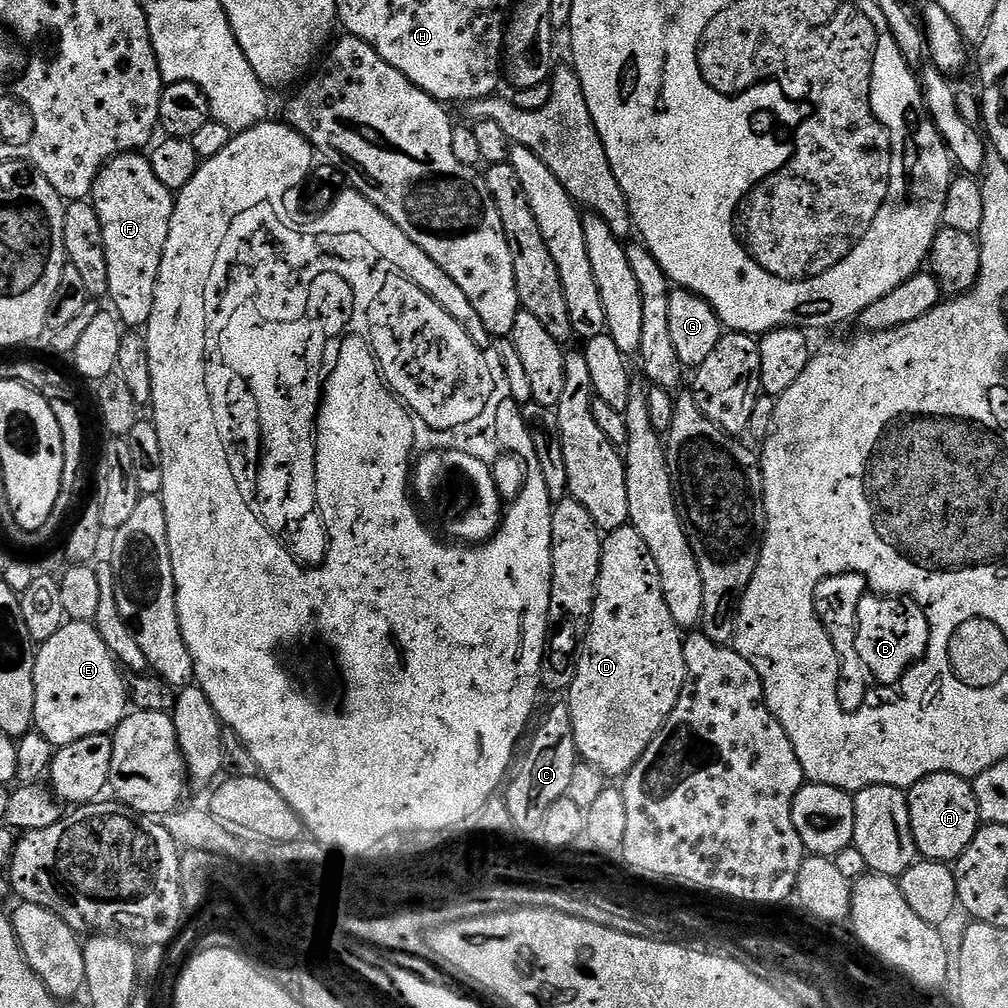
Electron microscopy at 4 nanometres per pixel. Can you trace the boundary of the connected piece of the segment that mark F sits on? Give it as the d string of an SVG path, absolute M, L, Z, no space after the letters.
M124 152L109 160L98 174L90 199L94 210L98 210L98 222L102 222L102 238L106 242L106 271L110 278L107 299L112 300L111 307L120 317L121 325L132 330L143 329L150 314L154 314L154 290L158 286L166 238L170 238L170 218L176 205L174 194L162 186L162 182L158 182L158 174L154 174L154 166L147 155Z

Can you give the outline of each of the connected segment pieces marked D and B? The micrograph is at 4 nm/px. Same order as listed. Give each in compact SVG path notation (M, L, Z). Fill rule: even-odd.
M630 526L607 533L602 540L602 562L600 563L600 577L596 587L594 614L586 638L578 653L574 682L568 687L566 693L570 718L574 718L574 742L576 743L579 759L583 763L597 768L605 778L612 778L612 776L623 778L627 776L628 771L638 762L638 758L642 758L646 746L650 746L650 742L658 734L658 730L662 730L666 718L670 718L670 714L682 694L687 677L682 629L676 625L673 616L670 615L670 609L666 607L666 598L662 594L662 582L658 578L658 565L655 564L654 557L650 555L646 542L642 542L642 534L638 534L638 530L634 530Z
M865 594L857 610L857 636L855 646L859 660L866 664L875 683L886 684L888 688L902 681L903 676L912 667L919 663L928 649L926 642L928 623L922 618L923 608L909 597L889 597L886 595Z

